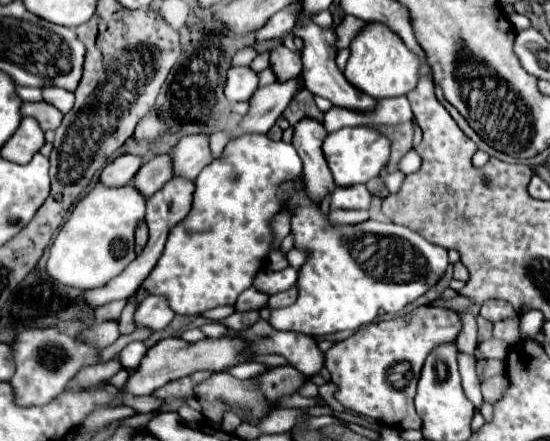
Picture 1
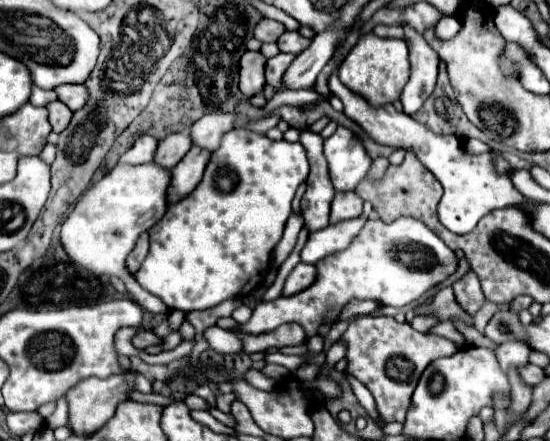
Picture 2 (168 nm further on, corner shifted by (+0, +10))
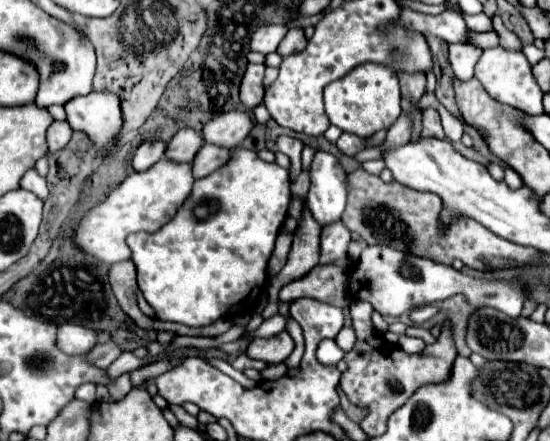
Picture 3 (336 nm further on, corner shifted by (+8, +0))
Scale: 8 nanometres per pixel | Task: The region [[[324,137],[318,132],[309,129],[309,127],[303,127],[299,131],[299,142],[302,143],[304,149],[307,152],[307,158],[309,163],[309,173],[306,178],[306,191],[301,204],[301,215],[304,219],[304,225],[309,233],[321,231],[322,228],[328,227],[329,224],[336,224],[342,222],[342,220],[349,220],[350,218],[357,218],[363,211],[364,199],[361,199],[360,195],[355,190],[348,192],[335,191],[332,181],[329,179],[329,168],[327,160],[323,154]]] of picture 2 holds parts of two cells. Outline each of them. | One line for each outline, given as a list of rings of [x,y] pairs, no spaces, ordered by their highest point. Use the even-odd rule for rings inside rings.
[[[303,127],[299,131],[299,142],[306,149],[309,163],[306,191],[300,200],[301,215],[309,233],[329,226],[331,202],[335,196],[327,160],[323,154],[324,140],[324,137],[309,127]]]
[[[355,190],[348,192],[335,191],[329,212],[329,224],[336,224],[342,220],[357,218],[363,211],[364,199]]]

